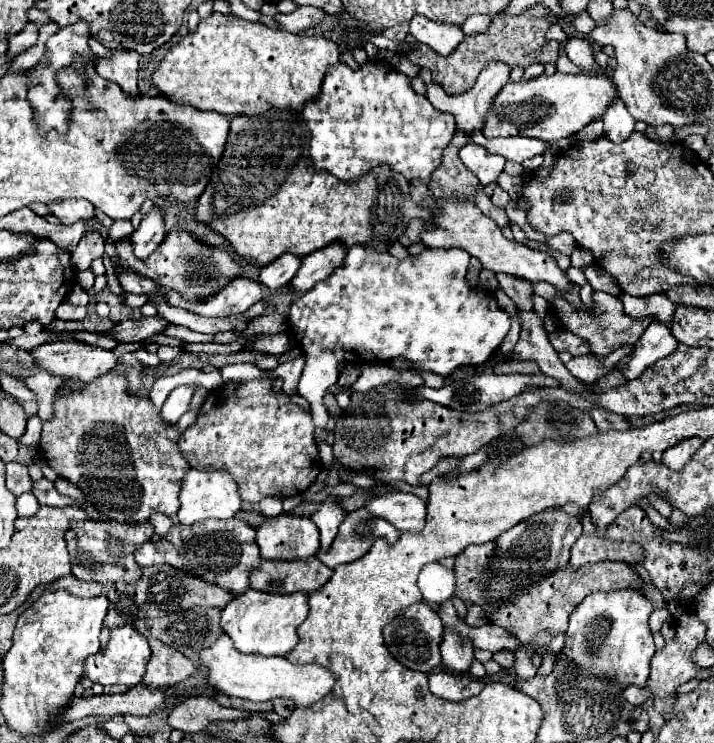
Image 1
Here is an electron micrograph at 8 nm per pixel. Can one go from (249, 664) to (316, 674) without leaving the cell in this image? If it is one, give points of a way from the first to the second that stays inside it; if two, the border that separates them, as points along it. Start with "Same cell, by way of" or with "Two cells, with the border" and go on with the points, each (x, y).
Same cell, by way of (297, 678)

